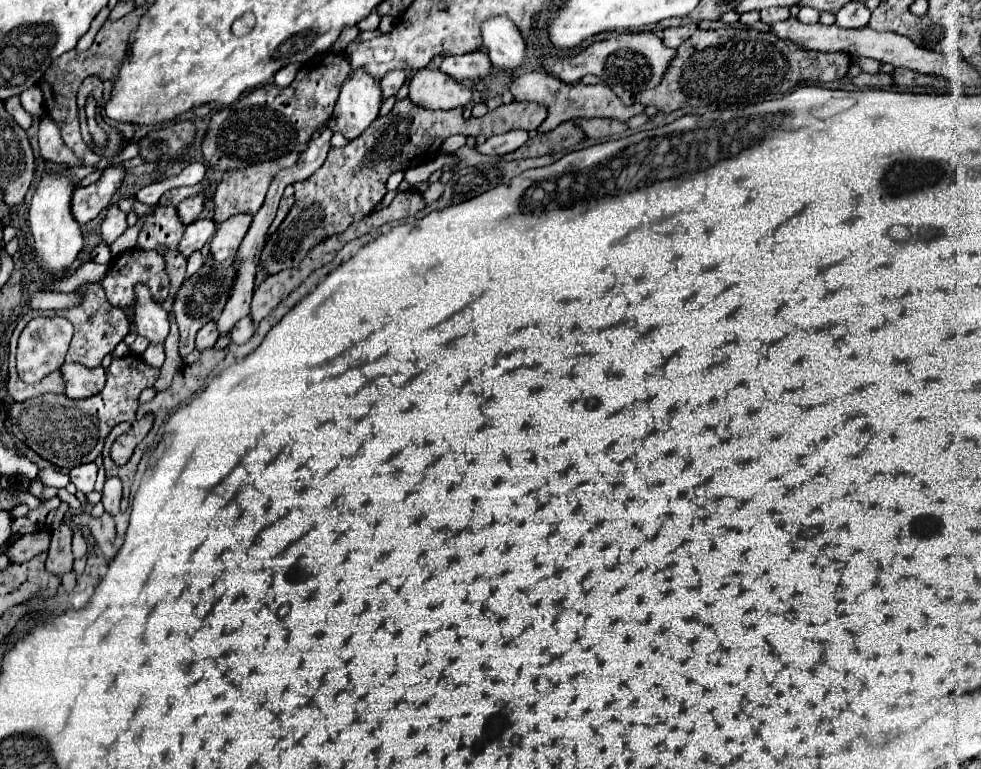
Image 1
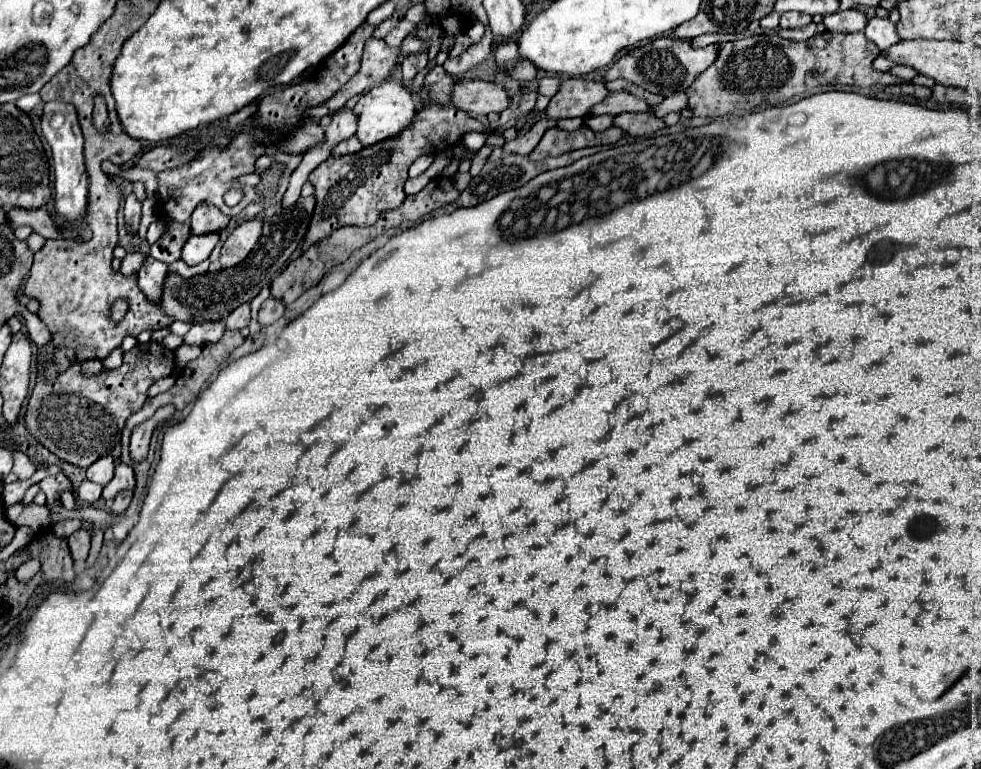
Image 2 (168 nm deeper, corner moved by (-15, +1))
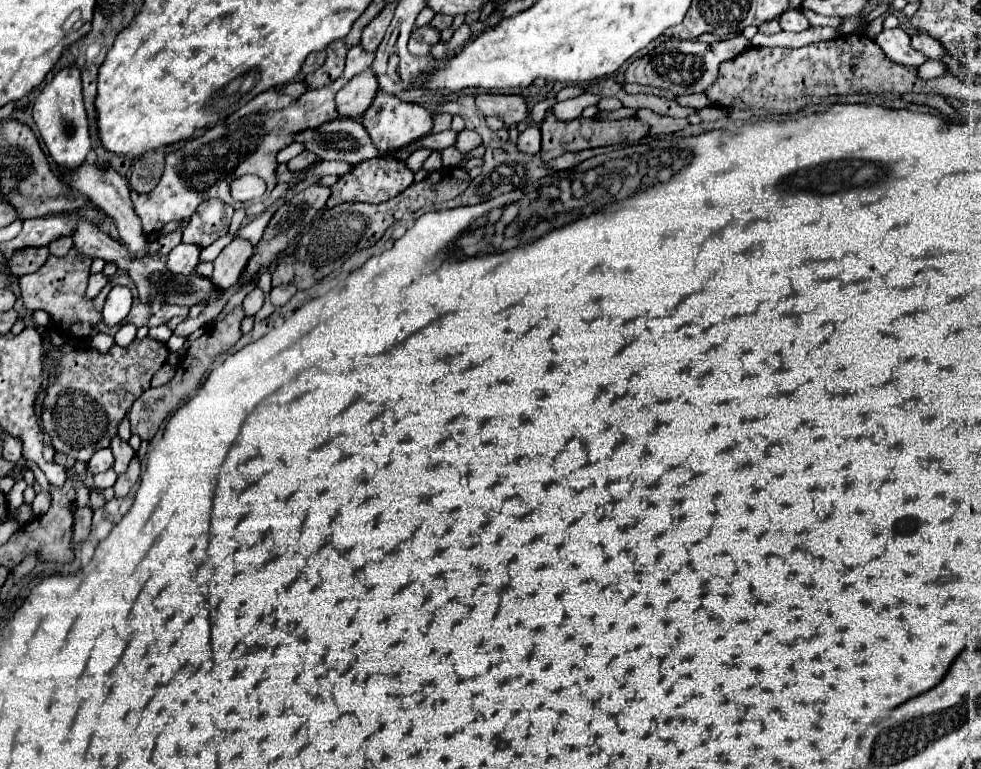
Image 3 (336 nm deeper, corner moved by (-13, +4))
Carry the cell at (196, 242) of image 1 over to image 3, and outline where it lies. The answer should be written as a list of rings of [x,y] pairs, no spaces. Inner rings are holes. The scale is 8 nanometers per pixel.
[[[179,244],[167,258],[167,268],[175,274],[191,274],[199,262],[201,246],[197,244]]]

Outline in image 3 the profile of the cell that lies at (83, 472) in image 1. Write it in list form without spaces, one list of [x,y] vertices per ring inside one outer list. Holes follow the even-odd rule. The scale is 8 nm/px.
[[[103,448],[99,452],[93,454],[93,458],[89,460],[87,468],[91,474],[99,474],[99,472],[107,472],[113,466],[113,454],[111,448]]]

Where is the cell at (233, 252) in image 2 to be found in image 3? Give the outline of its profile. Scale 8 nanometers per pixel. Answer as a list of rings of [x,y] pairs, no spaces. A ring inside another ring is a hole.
[[[235,236],[215,258],[213,266],[213,284],[217,284],[221,290],[229,290],[239,282],[241,270],[245,268],[247,260],[253,254],[253,244],[241,236]]]

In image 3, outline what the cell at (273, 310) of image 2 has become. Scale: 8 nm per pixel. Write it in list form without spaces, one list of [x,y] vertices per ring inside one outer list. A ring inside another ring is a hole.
[[[289,284],[277,286],[277,288],[273,288],[273,290],[269,292],[269,300],[271,300],[273,306],[283,306],[285,302],[289,302],[289,298],[291,298],[295,292],[297,292],[295,286],[289,286]]]

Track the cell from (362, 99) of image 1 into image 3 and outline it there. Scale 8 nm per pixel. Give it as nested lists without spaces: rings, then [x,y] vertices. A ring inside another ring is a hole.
[[[379,90],[371,102],[371,106],[365,110],[361,124],[365,126],[367,134],[371,136],[371,142],[375,144],[375,148],[379,152],[391,152],[397,150],[409,142],[419,140],[421,136],[429,134],[433,128],[433,120],[431,120],[431,112],[425,110],[419,104],[411,104],[411,102],[403,102],[397,96]]]

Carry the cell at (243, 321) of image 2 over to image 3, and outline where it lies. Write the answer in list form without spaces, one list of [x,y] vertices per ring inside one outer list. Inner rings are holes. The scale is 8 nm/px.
[[[255,286],[243,300],[243,312],[245,316],[255,316],[255,312],[263,306],[263,292]]]

